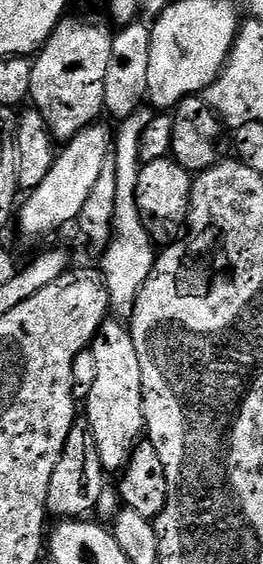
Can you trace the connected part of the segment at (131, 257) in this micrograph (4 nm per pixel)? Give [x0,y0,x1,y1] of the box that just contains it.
[100,105,156,319]

